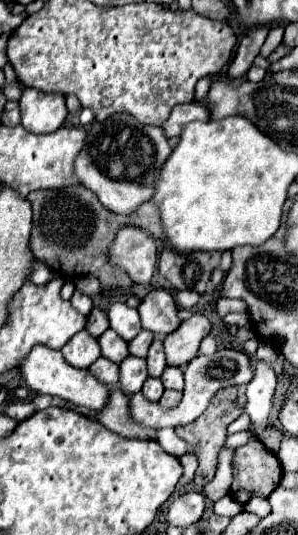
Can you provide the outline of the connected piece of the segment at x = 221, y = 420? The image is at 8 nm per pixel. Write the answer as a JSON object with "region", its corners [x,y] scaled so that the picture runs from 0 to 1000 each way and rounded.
{"region":[[[755,723],[755,727],[735,727],[728,738],[715,742],[715,750],[701,753],[701,761],[674,772],[674,779],[661,779],[661,787],[621,794],[621,798],[587,798],[587,809],[628,824],[641,836],[654,836],[654,850],[668,858],[668,873],[661,873],[661,884],[654,884],[654,903],[668,910],[695,907],[715,892],[721,892],[721,873],[728,873],[728,854],[735,854],[735,843],[742,836],[755,832],[755,821],[762,821],[762,798],[768,791],[782,791],[795,779],[802,779],[802,761],[795,761],[795,735],[802,727],[795,723]]]}

